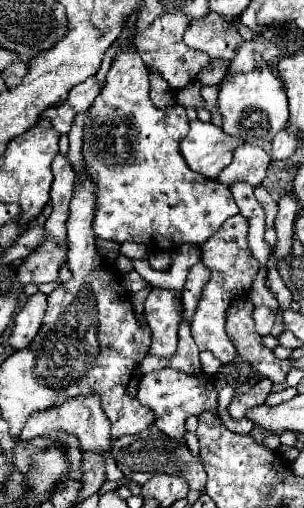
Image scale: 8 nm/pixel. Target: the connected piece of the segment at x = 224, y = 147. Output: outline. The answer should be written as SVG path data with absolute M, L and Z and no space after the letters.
M199 119L191 121L187 137L181 141L181 155L187 165L205 177L215 180L219 173L233 161L233 149L243 141L239 137L229 137L221 127L203 123Z

